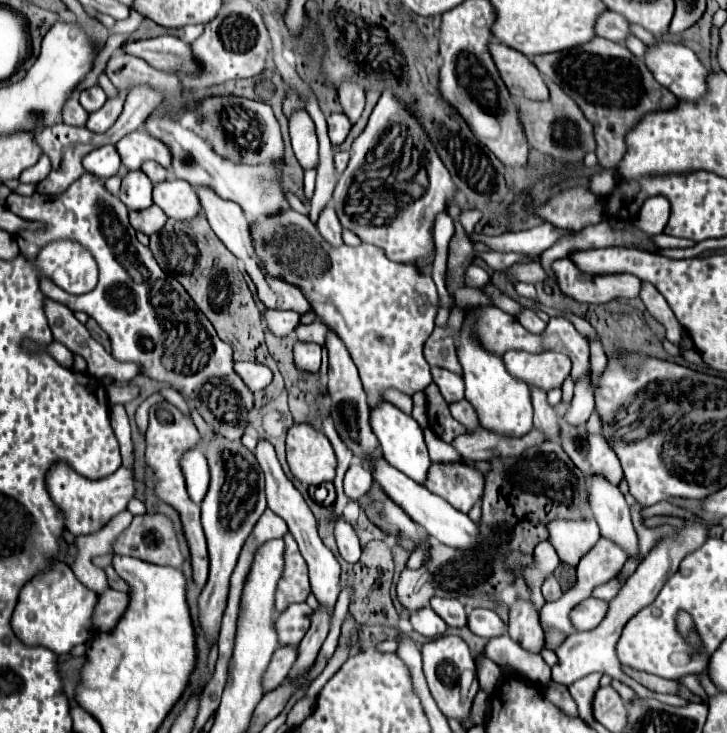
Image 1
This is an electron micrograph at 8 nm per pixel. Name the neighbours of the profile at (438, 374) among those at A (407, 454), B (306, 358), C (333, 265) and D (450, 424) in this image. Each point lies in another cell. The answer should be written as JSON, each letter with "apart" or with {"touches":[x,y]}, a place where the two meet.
{"A":"apart","B":"apart","C":{"touches":[431,374]},"D":{"touches":[441,392]}}

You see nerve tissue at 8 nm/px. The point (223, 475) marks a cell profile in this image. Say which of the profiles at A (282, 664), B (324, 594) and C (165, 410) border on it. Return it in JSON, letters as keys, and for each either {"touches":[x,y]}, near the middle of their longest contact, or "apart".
{"A":"apart","B":{"touches":[263,477]},"C":{"touches":[206,545]}}

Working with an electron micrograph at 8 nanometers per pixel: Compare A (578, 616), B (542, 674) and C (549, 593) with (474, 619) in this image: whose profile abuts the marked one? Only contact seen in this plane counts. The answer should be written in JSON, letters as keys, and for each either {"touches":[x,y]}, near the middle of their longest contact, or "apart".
{"A":"apart","B":{"touches":[495,637]},"C":"apart"}

